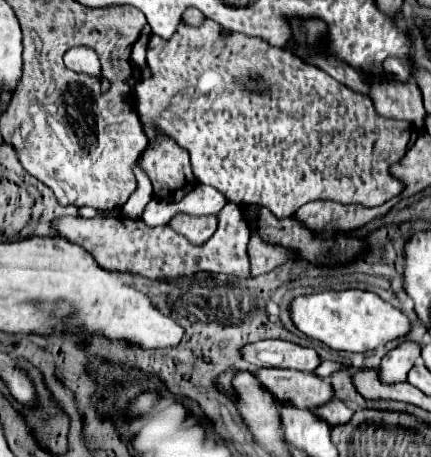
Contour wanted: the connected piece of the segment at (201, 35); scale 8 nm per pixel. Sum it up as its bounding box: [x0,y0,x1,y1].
[135,19,413,219]

